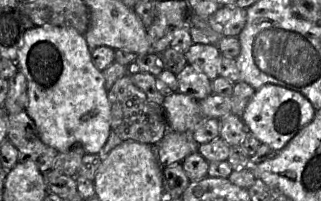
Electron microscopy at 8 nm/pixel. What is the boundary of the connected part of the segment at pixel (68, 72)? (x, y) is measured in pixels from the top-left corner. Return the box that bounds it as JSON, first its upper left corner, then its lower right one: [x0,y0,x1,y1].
[16,26,111,154]

